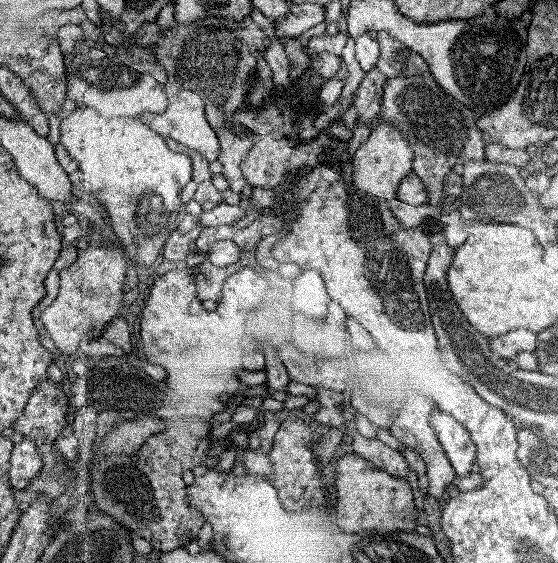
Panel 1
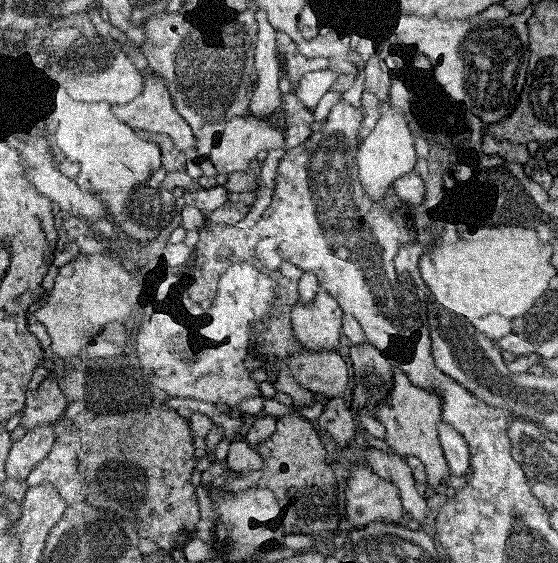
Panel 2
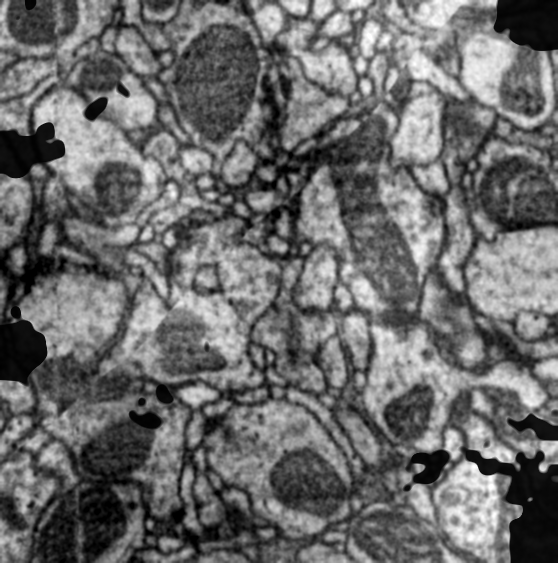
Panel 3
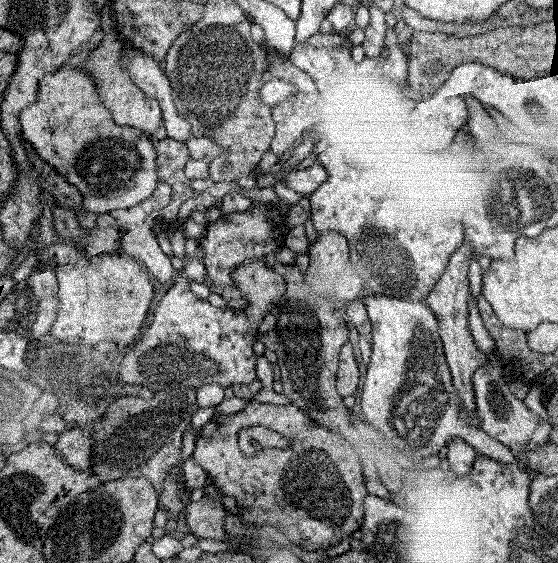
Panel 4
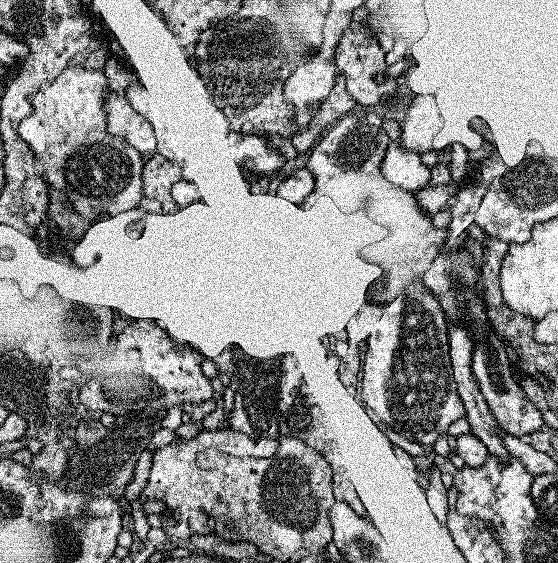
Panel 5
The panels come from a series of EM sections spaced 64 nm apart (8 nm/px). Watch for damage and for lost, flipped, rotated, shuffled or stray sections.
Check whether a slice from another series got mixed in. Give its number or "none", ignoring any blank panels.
none

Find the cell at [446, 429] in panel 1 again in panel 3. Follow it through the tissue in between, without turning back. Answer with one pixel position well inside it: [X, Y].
[455, 443]

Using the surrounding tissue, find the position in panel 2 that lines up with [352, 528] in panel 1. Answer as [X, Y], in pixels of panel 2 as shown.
[350, 528]

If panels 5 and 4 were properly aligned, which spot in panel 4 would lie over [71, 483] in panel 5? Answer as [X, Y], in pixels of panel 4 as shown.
[107, 460]

